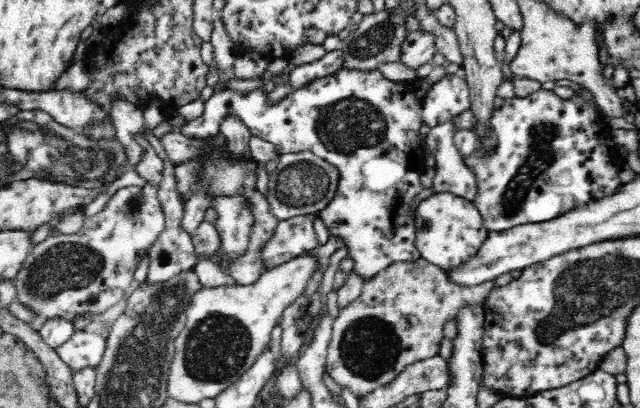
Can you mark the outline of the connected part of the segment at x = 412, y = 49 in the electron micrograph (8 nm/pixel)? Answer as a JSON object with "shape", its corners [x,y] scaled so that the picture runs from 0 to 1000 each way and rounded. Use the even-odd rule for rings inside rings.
{"shape":[[[656,71],[636,81],[625,113],[623,152],[633,167],[652,172],[655,162],[677,147],[681,130],[675,83],[664,83]]]}

